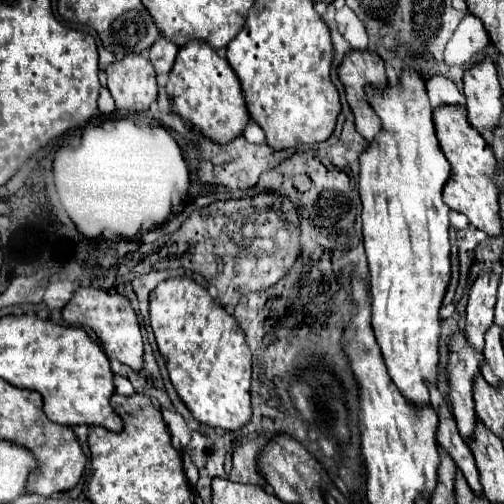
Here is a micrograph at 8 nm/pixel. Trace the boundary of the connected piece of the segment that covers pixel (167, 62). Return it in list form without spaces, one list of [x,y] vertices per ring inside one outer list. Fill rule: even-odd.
[[[156,39],[156,43],[148,49],[150,53],[150,61],[156,69],[158,75],[166,75],[170,73],[172,65],[174,65],[174,59],[176,59],[176,53],[178,53],[178,47],[166,39]]]

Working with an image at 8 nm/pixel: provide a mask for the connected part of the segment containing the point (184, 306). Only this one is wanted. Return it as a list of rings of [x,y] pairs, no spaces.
[[[174,277],[162,281],[150,293],[150,327],[154,331],[154,339],[158,343],[160,355],[166,357],[166,367],[170,381],[184,401],[188,411],[196,421],[210,427],[220,427],[224,431],[242,429],[252,417],[250,405],[250,381],[252,381],[252,355],[246,345],[246,337],[238,327],[236,319],[228,315],[210,295],[208,291],[192,281],[190,277]]]

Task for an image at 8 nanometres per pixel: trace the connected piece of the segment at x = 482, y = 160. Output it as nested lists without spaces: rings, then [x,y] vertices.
[[[440,105],[434,109],[434,125],[436,125],[436,135],[442,147],[442,153],[450,161],[450,177],[448,183],[444,185],[444,203],[458,213],[464,213],[470,221],[472,227],[486,231],[490,237],[500,235],[502,223],[498,217],[498,191],[492,181],[494,169],[496,169],[496,159],[490,149],[490,145],[482,139],[482,135],[470,127],[468,117],[466,117],[466,107],[464,105]]]

